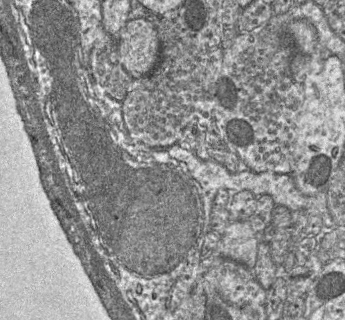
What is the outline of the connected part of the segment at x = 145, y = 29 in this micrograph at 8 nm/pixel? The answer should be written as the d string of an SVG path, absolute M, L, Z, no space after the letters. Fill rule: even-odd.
M146 18L129 19L117 37L119 61L133 79L148 75L160 57L157 28Z

